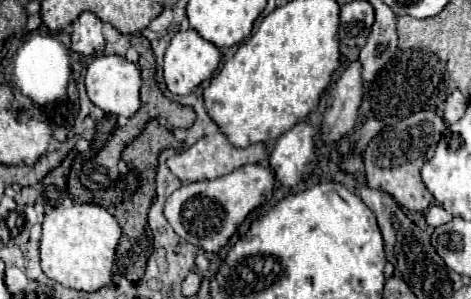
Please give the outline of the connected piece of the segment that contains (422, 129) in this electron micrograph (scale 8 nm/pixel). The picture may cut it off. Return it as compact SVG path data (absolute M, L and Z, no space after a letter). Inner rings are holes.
M416 112L414 116L400 120L396 126L384 128L378 136L374 136L374 140L370 140L364 150L366 184L374 190L390 194L400 206L408 208L410 212L424 212L426 208L430 208L434 198L422 184L420 168L434 154L444 128L444 120L434 112Z

